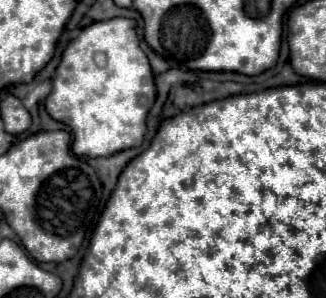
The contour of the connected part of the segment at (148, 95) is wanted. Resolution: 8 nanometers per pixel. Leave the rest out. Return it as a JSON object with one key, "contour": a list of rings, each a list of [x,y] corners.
{"contour":[[[115,17],[107,21],[97,21],[85,27],[75,41],[67,45],[59,67],[53,77],[53,91],[45,99],[47,113],[55,119],[71,127],[73,131],[73,153],[85,157],[109,157],[117,151],[139,147],[145,137],[145,119],[155,101],[155,83],[153,71],[147,55],[139,47],[139,39],[135,33],[137,23],[133,19]]]}

